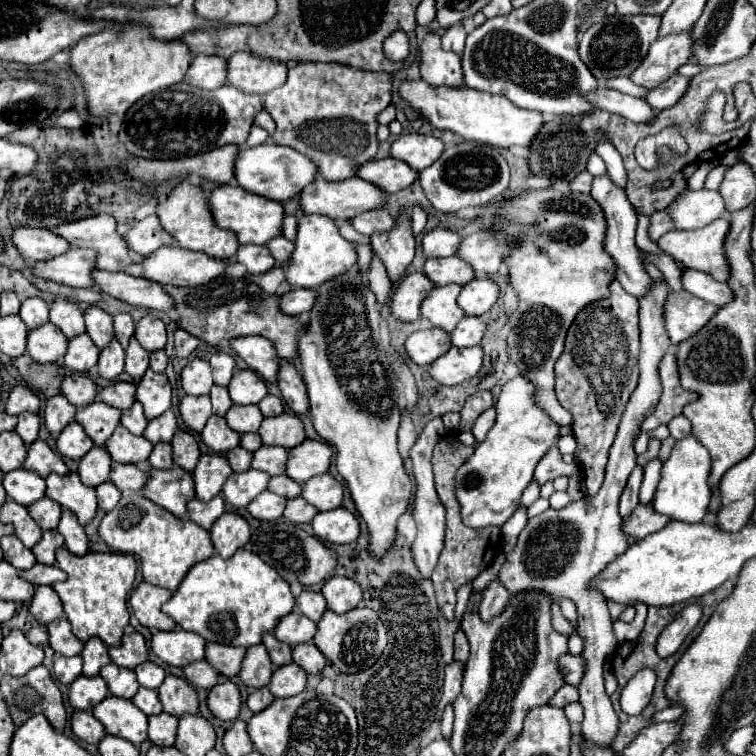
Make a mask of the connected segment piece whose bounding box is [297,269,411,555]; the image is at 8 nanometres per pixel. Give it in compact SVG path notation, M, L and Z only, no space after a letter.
M351 269L335 279L329 279L315 287L317 299L307 315L307 327L299 337L301 375L309 397L309 415L313 427L321 439L337 449L337 471L345 479L357 511L369 527L371 551L383 555L395 541L397 521L407 511L411 481L405 473L403 459L397 451L397 429L401 421L401 409L397 405L395 375L389 371L389 359L381 349L381 323L377 311L377 297L367 287L365 275L359 269Z

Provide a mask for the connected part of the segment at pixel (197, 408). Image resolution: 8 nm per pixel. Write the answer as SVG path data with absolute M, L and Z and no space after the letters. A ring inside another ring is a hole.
M201 395L201 397L183 397L181 399L181 405L179 405L179 411L181 411L181 417L185 421L185 425L191 429L191 431L201 431L207 423L207 419L213 415L211 411L211 399Z

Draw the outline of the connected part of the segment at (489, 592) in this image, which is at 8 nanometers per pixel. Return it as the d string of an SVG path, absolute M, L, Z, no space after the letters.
M493 581L483 595L483 601L479 605L479 615L483 621L491 621L493 617L497 617L509 603L509 591L505 587L501 587L499 581Z

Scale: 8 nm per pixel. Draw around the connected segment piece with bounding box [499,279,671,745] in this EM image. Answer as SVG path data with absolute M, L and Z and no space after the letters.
M653 281L651 289L639 299L639 329L641 329L641 353L639 353L639 383L635 391L629 397L629 403L625 407L623 419L619 423L617 437L611 445L611 455L607 463L605 481L597 495L585 497L579 501L569 503L563 509L549 507L541 515L527 521L525 529L519 533L517 545L511 553L507 553L507 561L501 567L499 575L523 575L523 591L545 591L555 597L569 597L577 605L577 633L583 639L583 679L579 683L579 703L583 705L585 719L581 723L583 735L599 745L611 745L615 733L617 733L617 713L613 711L611 699L605 695L603 687L603 663L605 657L617 649L617 639L613 635L613 621L609 615L607 605L595 591L587 591L587 583L611 563L611 559L619 557L627 547L627 539L623 539L623 531L619 531L621 515L619 515L619 495L623 493L623 487L627 483L627 477L631 475L635 467L635 451L633 441L641 433L641 423L651 411L655 409L655 403L659 399L659 375L657 365L659 359L667 353L671 347L671 341L667 339L667 333L663 331L663 299L667 297L669 285L667 281Z

